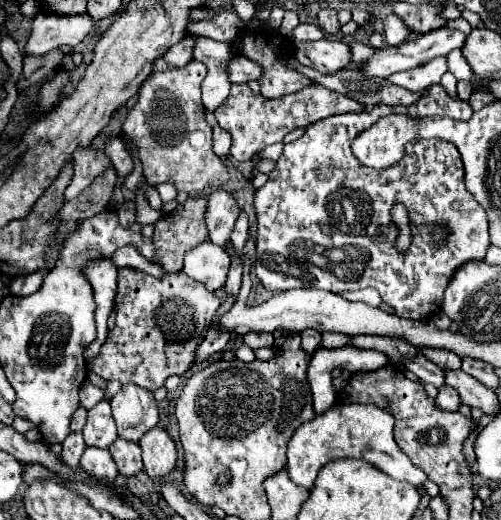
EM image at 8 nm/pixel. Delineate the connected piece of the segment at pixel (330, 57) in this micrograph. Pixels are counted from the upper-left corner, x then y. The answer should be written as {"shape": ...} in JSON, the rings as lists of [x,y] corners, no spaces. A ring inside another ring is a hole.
{"shape":[[[333,39],[295,43],[291,55],[297,63],[313,67],[321,73],[337,73],[351,61],[349,45]]]}

